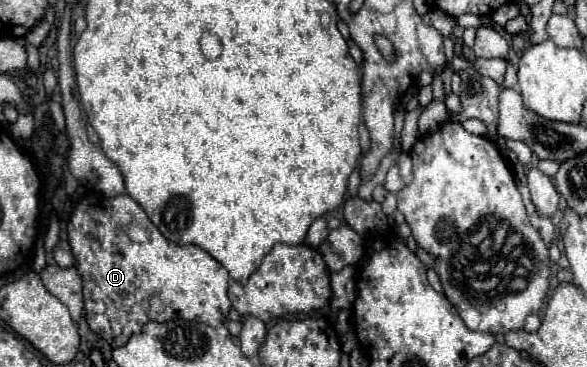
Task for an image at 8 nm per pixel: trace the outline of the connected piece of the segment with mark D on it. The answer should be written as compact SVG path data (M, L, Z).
M99 192L87 194L73 210L67 224L67 240L77 260L77 270L83 278L85 318L93 332L101 334L111 348L123 346L133 334L139 334L149 320L167 322L173 316L183 320L197 320L209 326L227 322L231 302L227 298L229 272L199 246L177 246L169 242L147 218L143 208L127 194L105 198Z

